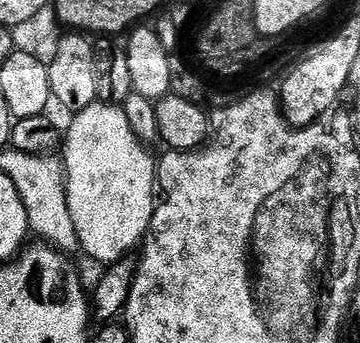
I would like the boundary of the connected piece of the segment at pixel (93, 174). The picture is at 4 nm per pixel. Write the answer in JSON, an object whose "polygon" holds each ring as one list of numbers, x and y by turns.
{"polygon":[[96,101,85,109,70,116,71,124,65,127,65,138,61,143,61,166,65,172,67,187,67,205,73,229,79,238,82,254,96,259,104,265,118,264,133,247,138,248,144,242,151,229,151,218,157,202,155,185,156,160,138,138,126,121,122,106,110,102]]}

